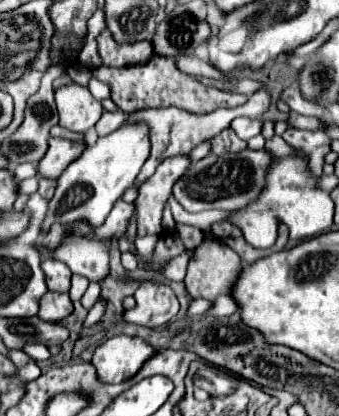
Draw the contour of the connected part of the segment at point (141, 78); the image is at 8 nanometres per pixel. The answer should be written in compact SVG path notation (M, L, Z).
M153 55L149 63L137 65L137 67L121 67L121 69L99 67L99 69L93 69L93 77L111 87L113 103L125 113L132 113L143 107L167 107L167 105L181 107L189 113L209 113L221 107L239 107L247 101L247 95L227 93L227 91L203 85L193 75L179 71L173 59L161 57L161 55Z

